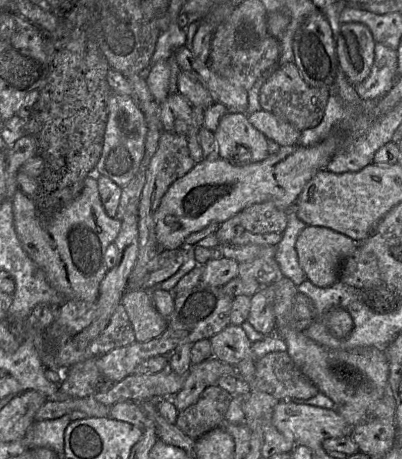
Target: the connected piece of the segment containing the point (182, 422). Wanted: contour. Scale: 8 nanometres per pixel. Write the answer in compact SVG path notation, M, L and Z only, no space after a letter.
M217 385L207 386L196 403L178 413L175 424L196 441L221 427L232 398L229 392Z

